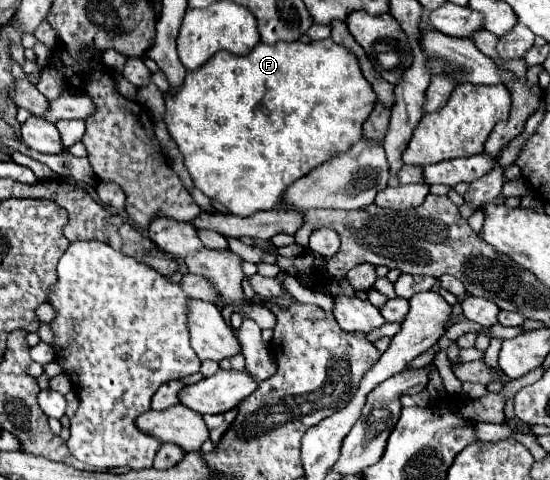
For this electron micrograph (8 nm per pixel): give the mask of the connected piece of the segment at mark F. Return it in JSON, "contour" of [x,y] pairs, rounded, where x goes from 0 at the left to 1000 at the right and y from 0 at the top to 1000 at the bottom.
{"contour":[[[584,81],[584,85],[565,85],[565,90],[547,90],[547,85],[518,90],[518,85],[511,85],[500,94],[467,90],[464,102],[445,119],[424,115],[416,106],[398,106],[358,148],[340,148],[336,173],[333,173],[333,181],[325,181],[322,198],[318,202],[300,198],[300,219],[304,219],[300,256],[304,256],[311,285],[318,290],[322,306],[325,306],[325,315],[336,327],[336,348],[340,348],[355,390],[365,394],[376,410],[398,419],[405,431],[413,431],[427,448],[460,448],[464,440],[485,440],[485,435],[504,431],[518,390],[525,390],[533,377],[547,373],[565,352],[580,348],[584,340],[598,335],[602,327],[631,315],[638,306],[638,298],[649,298],[649,290],[660,285],[660,256],[675,240],[682,215],[685,215],[685,198],[675,185],[675,173],[656,156],[649,119],[635,102],[627,102],[624,94],[613,94],[605,81]]]}

